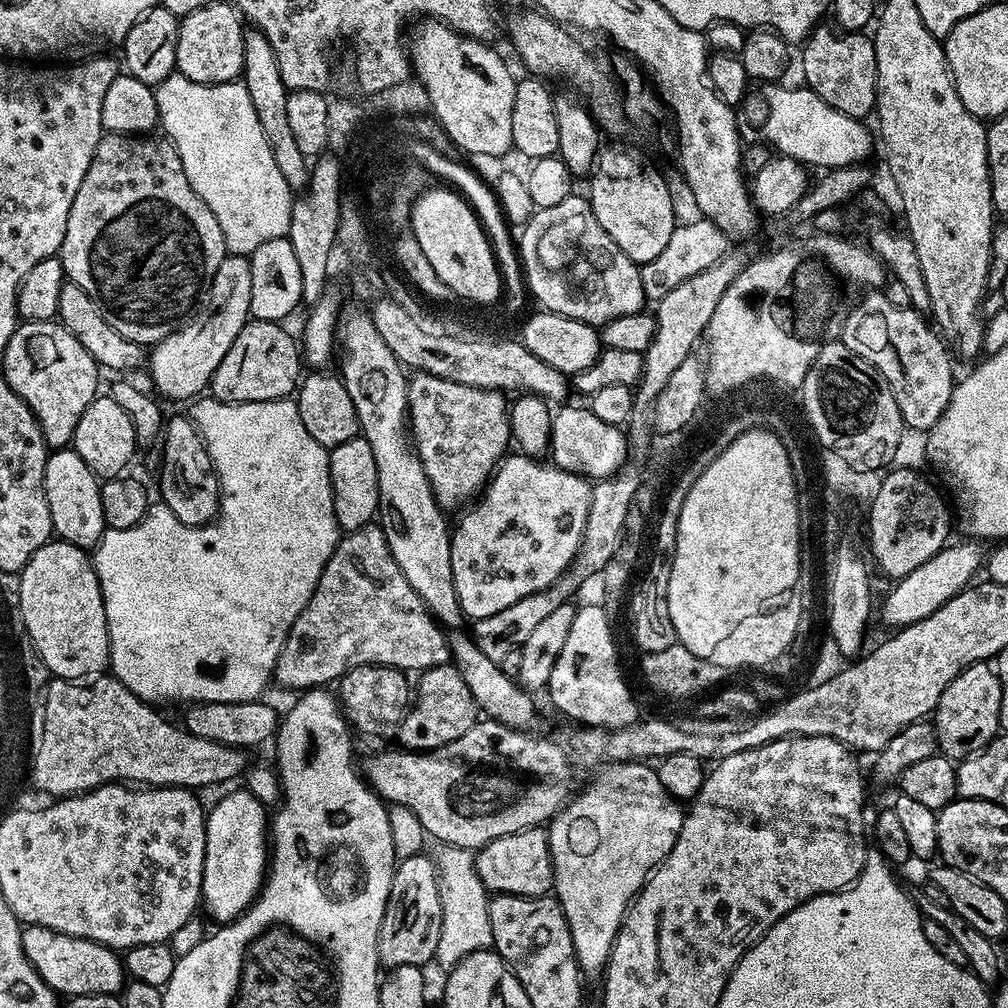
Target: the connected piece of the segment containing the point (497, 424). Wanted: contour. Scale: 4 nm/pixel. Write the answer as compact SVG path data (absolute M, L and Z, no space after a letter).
M417 371L409 379L410 439L416 445L416 453L441 508L459 509L479 497L496 465L509 451L512 425L508 422L510 404L504 398L503 391L464 386L462 382L450 382L429 372Z

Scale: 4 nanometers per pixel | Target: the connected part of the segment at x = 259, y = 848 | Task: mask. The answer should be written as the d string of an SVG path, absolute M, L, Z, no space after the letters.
M247 790L228 792L207 813L206 826L206 858L202 870L203 911L208 911L217 921L217 925L229 924L231 920L242 915L249 904L260 895L260 885L264 883L266 869L270 863L270 816L258 798Z

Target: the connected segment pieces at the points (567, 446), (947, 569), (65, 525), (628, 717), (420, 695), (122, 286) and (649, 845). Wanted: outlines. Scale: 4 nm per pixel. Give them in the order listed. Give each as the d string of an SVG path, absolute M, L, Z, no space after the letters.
M557 407L552 417L551 463L567 472L576 472L592 482L615 476L629 463L630 445L627 435L617 425L602 422L602 418L598 418L591 407L568 407Z
M949 543L941 548L937 556L931 556L929 560L922 562L922 566L910 570L910 574L906 574L891 585L893 588L889 590L888 597L884 600L884 609L881 612L879 609L878 612L878 616L889 624L889 629L899 630L905 628L907 624L913 624L934 614L938 606L942 606L973 583L972 575L982 568L982 552L980 556L979 543L968 543L972 544Z
M71 447L53 451L46 462L44 489L46 502L50 506L52 531L67 544L73 544L85 550L95 549L104 536L106 525L102 518L102 498L100 497L101 481L82 462L77 452Z
M599 603L577 607L570 638L566 638L566 646L562 646L558 662L554 662L547 695L552 695L552 704L558 711L577 720L580 726L615 730L631 728L638 720L636 700L620 673L620 660L612 641L612 623Z
M451 663L426 668L419 673L417 680L420 681L414 684L414 706L409 707L398 733L398 740L404 743L401 745L405 749L426 752L429 748L441 748L454 742L454 738L462 738L462 734L466 734L466 730L478 722L478 709L475 698L470 694L470 686L466 686L462 674Z
M119 132L101 135L98 146L94 150L94 158L90 162L90 170L86 170L86 178L82 178L82 186L78 186L78 194L74 194L74 202L70 206L70 218L66 218L66 234L62 238L62 246L58 253L65 277L71 283L82 286L82 290L86 290L90 298L94 298L106 322L110 322L110 326L114 326L118 334L141 346L155 346L158 341L171 336L193 315L194 309L201 303L202 297L212 285L214 274L226 255L222 226L218 226L218 218L210 214L210 206L206 206L206 202L202 202L202 198L194 194L194 186L190 186L186 178L186 170L182 170L182 158L178 158L178 150L167 138L151 140L152 138L148 134Z
M613 762L601 767L547 825L554 870L552 887L557 902L562 906L562 914L566 914L566 922L570 926L576 965L585 977L599 977L607 969L608 956L612 952L614 938L622 926L624 915L653 870L670 854L682 830L684 813L681 801L674 799L664 789L662 782L658 782L655 767L644 762Z

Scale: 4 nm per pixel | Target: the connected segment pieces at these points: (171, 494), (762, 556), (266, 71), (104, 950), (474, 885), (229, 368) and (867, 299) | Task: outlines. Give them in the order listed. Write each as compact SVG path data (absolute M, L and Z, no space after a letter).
M187 415L167 421L162 433L164 449L160 452L160 496L163 507L172 511L182 522L201 528L216 519L220 511L220 479L206 450L200 431Z
M759 426L743 432L718 454L694 486L690 486L682 505L668 592L670 619L674 621L678 643L706 659L708 652L716 648L716 640L720 640L736 620L744 620L744 616L756 612L768 596L776 596L780 588L788 588L792 576L800 574L800 535L800 496L784 443Z
M249 27L244 34L244 70L242 83L250 94L250 102L254 102L254 110L258 113L258 122L262 122L262 134L266 134L266 142L270 142L270 154L274 154L274 162L278 162L278 170L282 170L282 178L294 190L303 190L308 186L310 171L309 157L298 150L296 139L290 130L286 115L286 98L289 89L282 82L282 74L278 70L278 58L274 58L274 50L270 42L266 42L266 34L257 28Z
M41 924L21 927L22 946L34 970L61 997L71 998L86 994L115 996L125 987L126 973L121 953L86 938L62 934Z
M440 844L434 852L438 894L442 898L442 935L438 937L438 950L434 957L444 970L451 970L466 954L474 954L483 948L492 948L490 930L490 893L478 878L476 858L471 848L459 848L453 844Z
M249 319L242 326L234 346L226 350L226 358L218 362L210 385L210 396L227 404L283 400L297 391L302 379L302 348L283 323L275 320Z
M872 290L849 311L839 335L851 352L858 354L858 358L865 360L880 375L894 394L905 425L909 429L917 428L920 434L927 433L938 418L942 418L954 387L949 345L941 339L937 329L924 319L915 308L894 306L883 291Z

